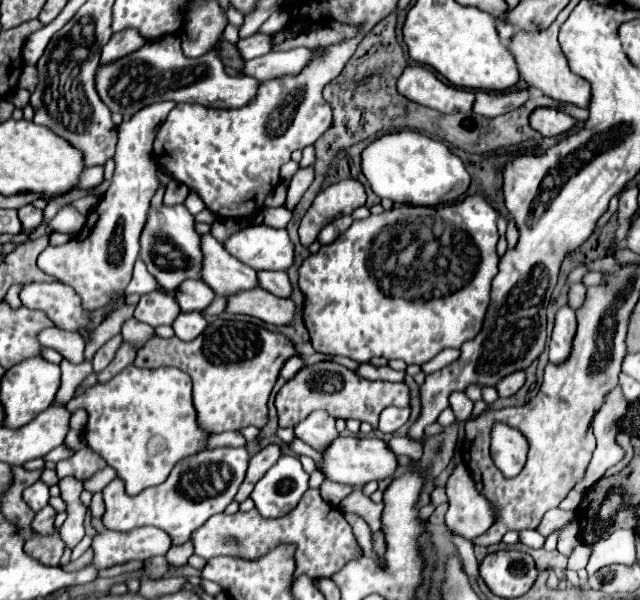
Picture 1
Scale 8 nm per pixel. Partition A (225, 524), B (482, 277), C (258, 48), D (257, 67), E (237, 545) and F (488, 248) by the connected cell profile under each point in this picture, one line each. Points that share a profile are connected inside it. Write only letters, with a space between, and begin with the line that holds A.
A E
B F
C
D

